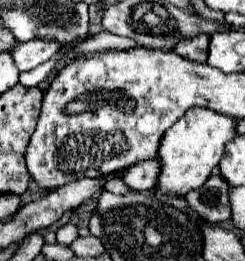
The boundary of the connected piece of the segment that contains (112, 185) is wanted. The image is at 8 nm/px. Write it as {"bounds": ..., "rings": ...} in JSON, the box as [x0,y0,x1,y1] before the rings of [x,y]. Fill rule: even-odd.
{"bounds":[104,177,134,195],"rings":[[[112,177],[112,179],[108,179],[108,181],[104,183],[104,189],[106,189],[106,191],[110,191],[110,193],[116,193],[116,195],[126,195],[126,193],[134,193],[132,189],[128,189],[128,187],[124,185],[124,181],[122,181],[120,177]]]}

